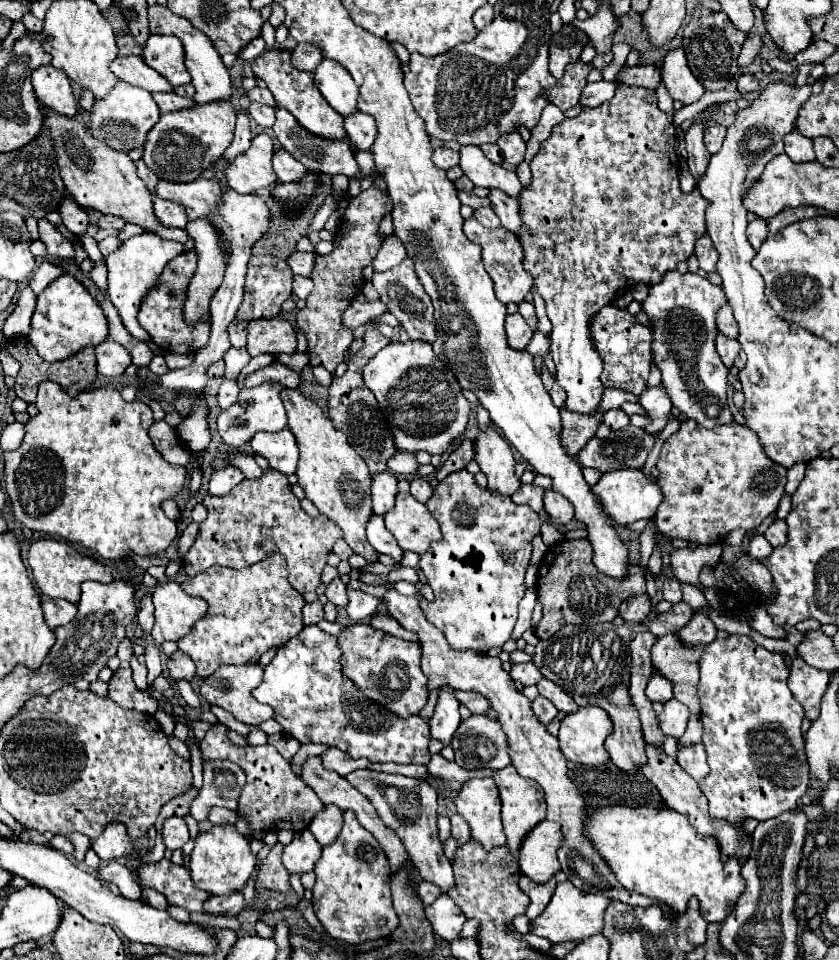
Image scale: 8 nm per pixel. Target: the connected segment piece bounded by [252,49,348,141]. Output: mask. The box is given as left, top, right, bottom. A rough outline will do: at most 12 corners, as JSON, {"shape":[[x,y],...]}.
{"shape":[[268,49],[252,61],[276,107],[328,141],[348,139],[344,119],[290,63]]}

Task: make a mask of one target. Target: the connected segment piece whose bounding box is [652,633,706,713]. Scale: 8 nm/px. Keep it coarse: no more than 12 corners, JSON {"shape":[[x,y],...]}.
{"shape":[[676,633],[652,647],[652,665],[674,697],[698,713],[698,669],[706,645]]}

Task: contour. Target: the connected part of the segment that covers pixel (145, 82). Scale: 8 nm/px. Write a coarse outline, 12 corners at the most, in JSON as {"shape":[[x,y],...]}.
{"shape":[[140,55],[116,57],[110,65],[118,81],[134,87],[172,91]]}

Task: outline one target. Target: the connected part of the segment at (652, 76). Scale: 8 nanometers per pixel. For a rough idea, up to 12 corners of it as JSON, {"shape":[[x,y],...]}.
{"shape":[[654,65],[622,67],[614,81],[656,89],[660,71]]}

